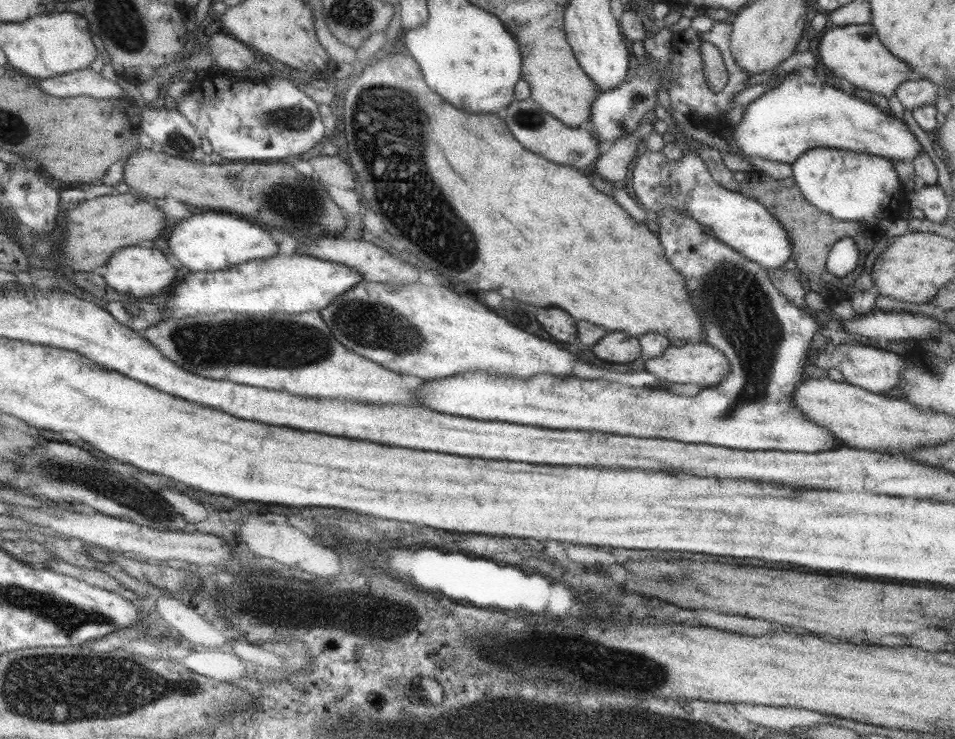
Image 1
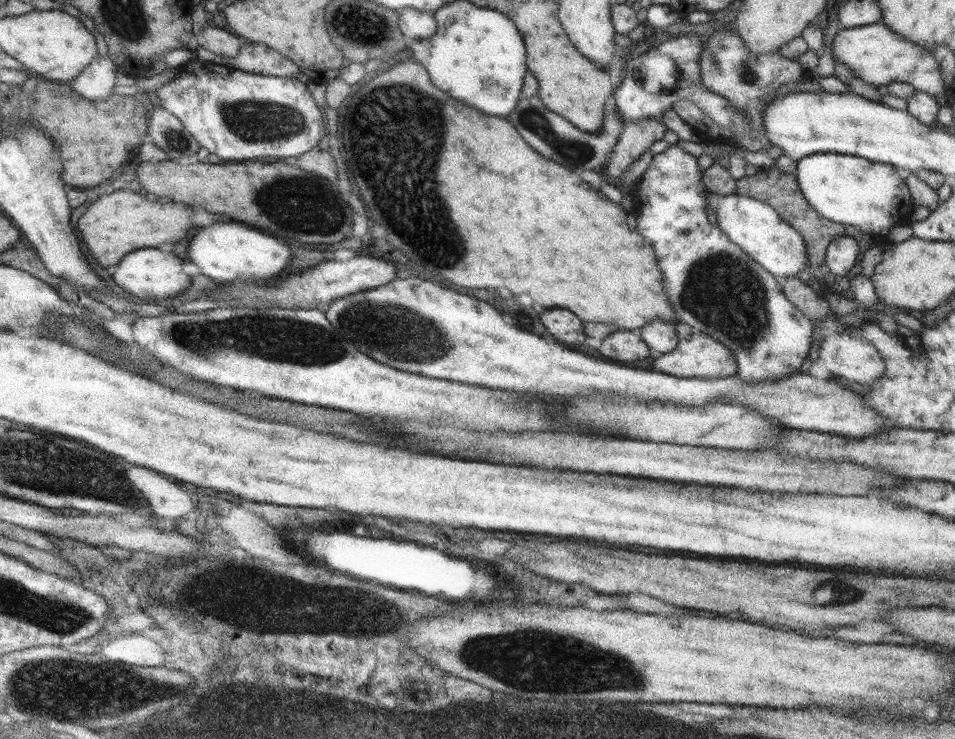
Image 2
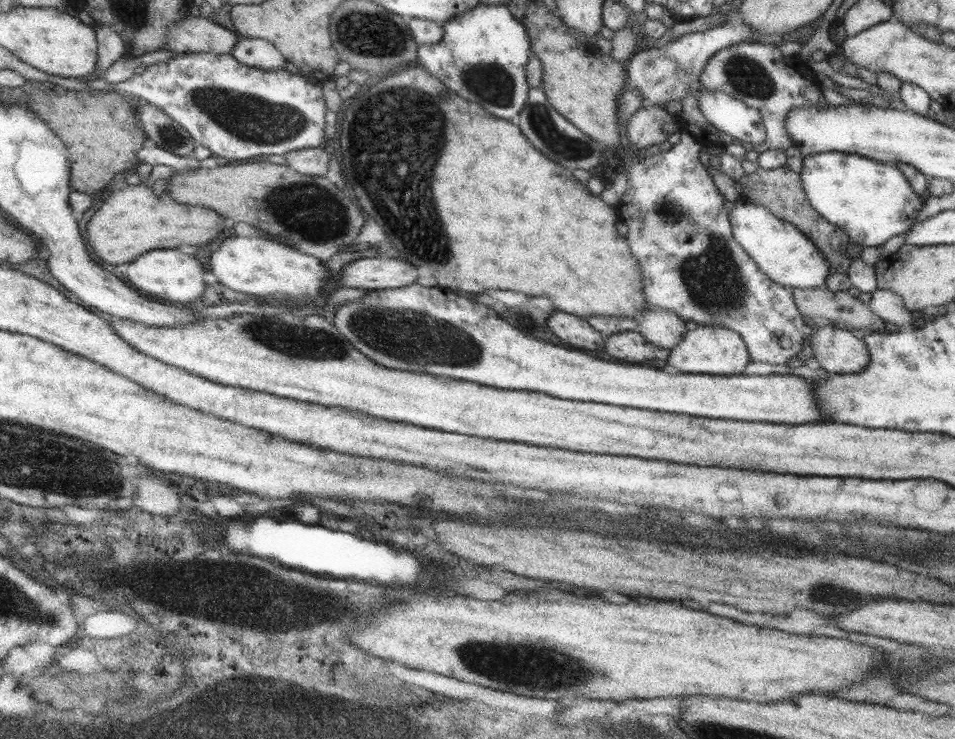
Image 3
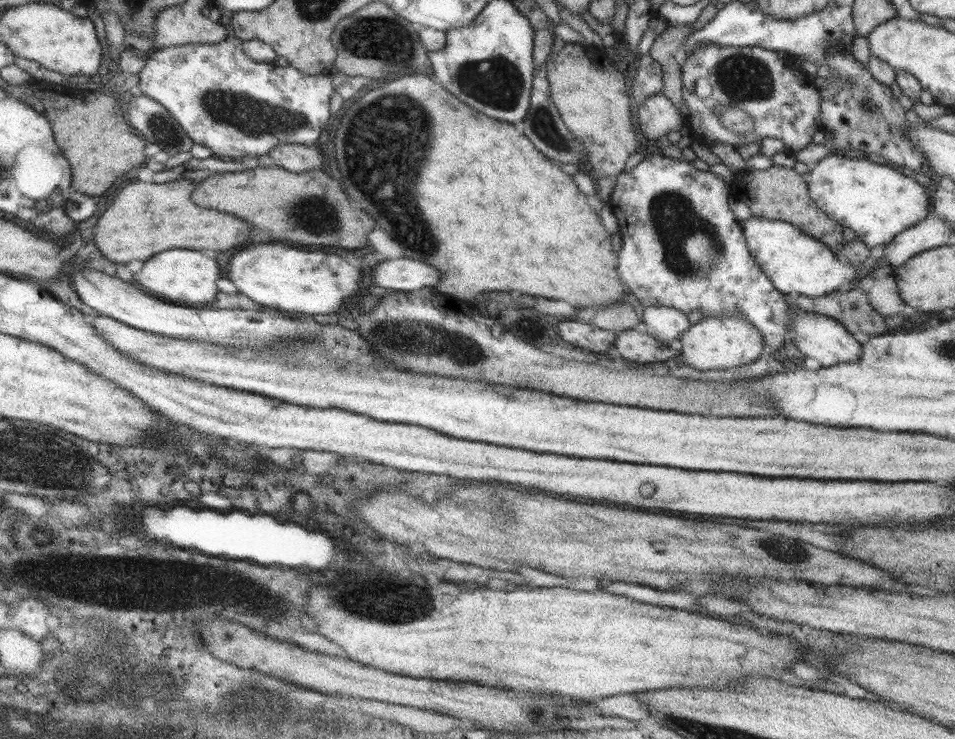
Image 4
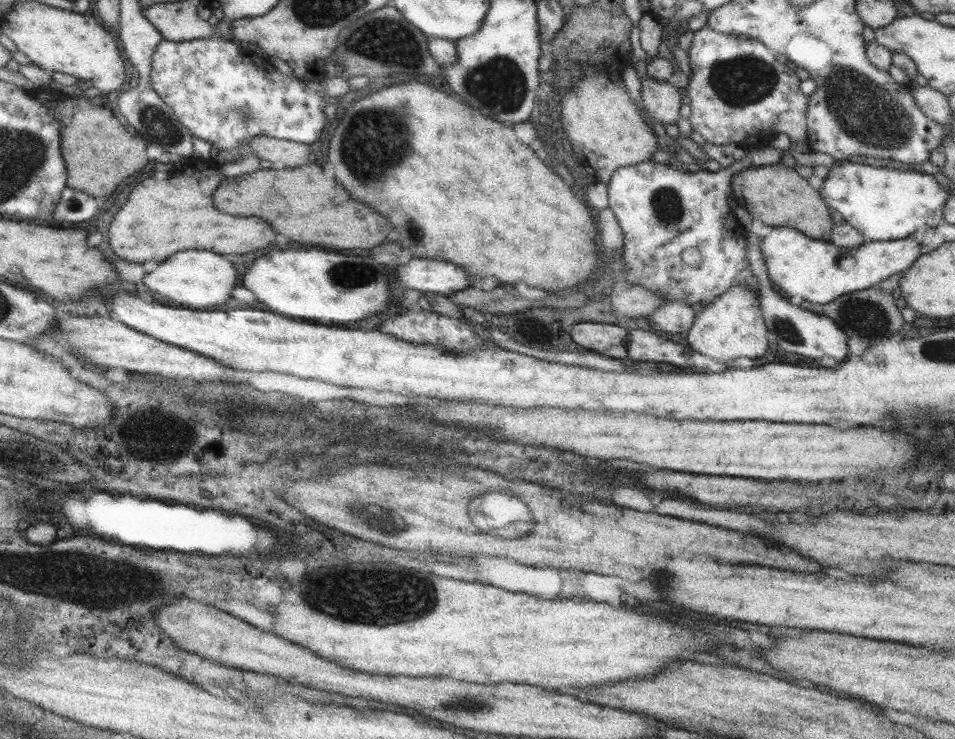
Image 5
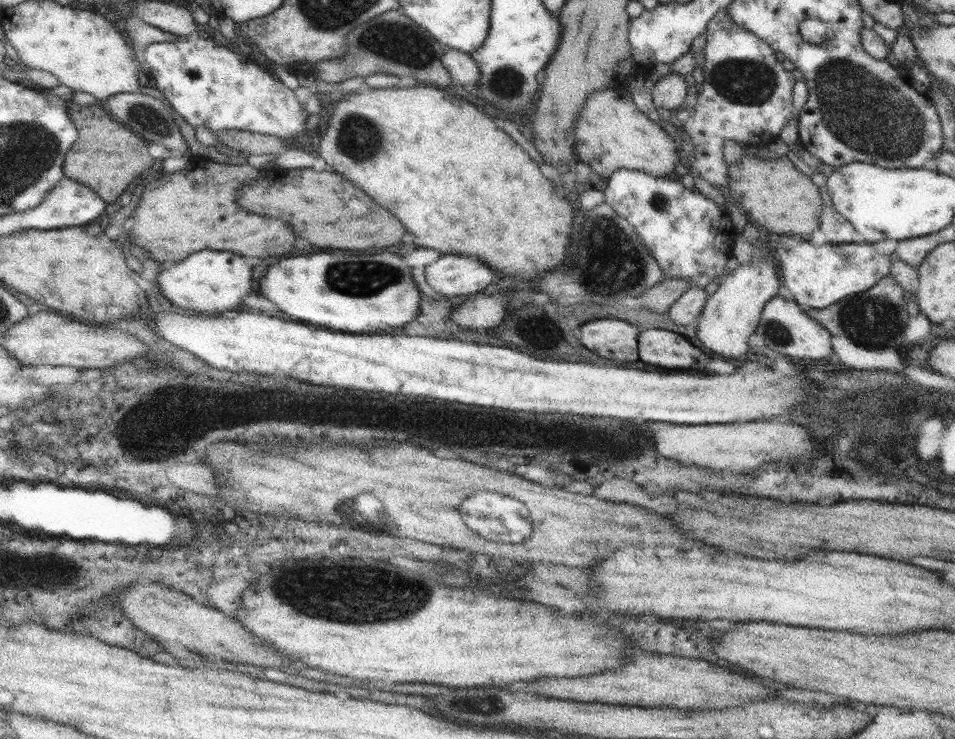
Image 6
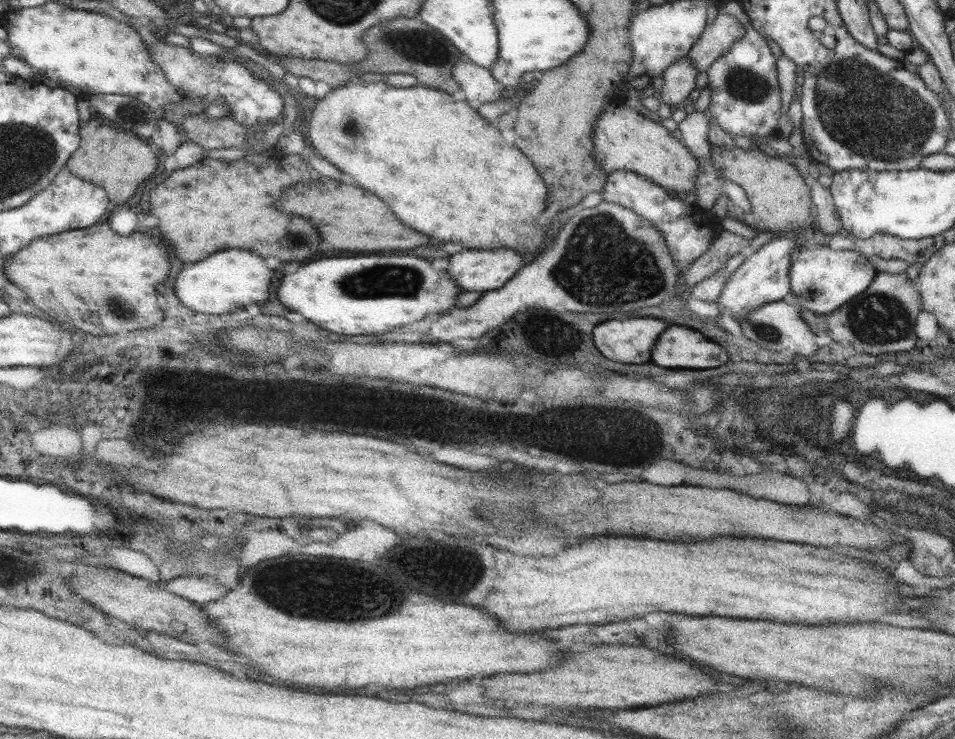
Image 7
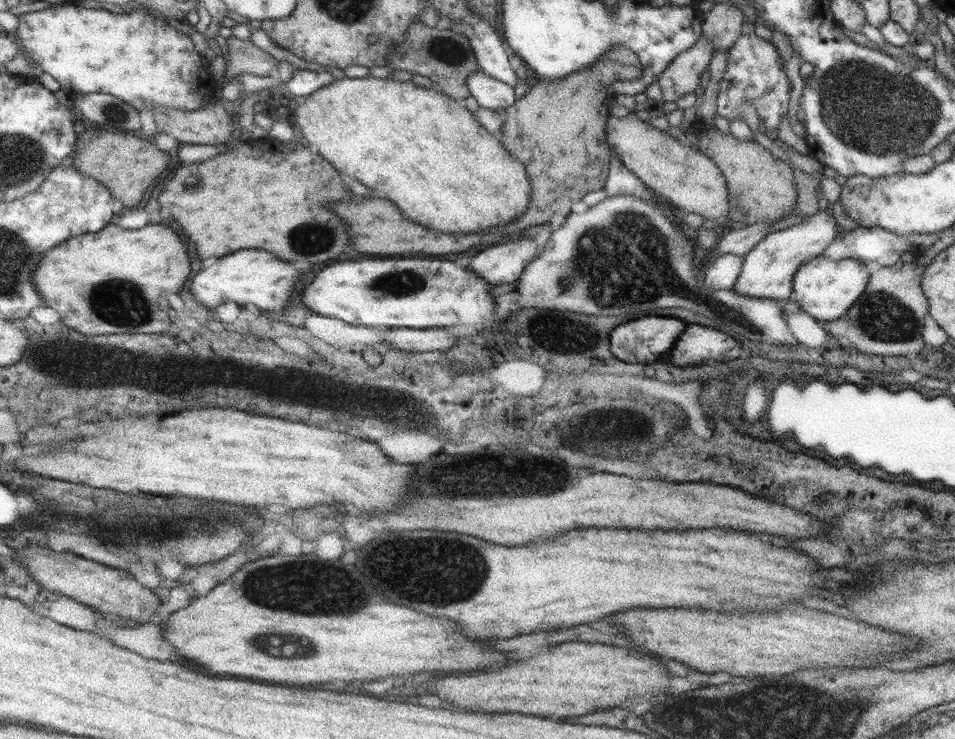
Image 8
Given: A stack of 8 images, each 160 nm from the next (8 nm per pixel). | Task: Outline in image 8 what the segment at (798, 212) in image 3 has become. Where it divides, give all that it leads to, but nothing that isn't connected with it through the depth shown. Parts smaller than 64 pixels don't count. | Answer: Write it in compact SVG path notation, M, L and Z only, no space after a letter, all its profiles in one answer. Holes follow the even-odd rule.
M709 126L707 132L699 132L697 149L721 171L728 194L728 222L772 222L780 220L794 210L797 202L797 187L792 167L775 158L763 145L740 141L733 135L719 132Z

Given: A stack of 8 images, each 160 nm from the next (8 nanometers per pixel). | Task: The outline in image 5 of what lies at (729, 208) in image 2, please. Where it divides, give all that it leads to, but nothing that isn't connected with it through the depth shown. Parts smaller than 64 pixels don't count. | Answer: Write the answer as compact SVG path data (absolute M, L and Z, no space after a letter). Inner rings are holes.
M774 226L759 243L768 279L787 298L799 296L807 302L825 304L835 297L879 287L882 280L905 271L922 254L917 235L893 241L864 241L857 248L839 248L829 241L814 240L794 228Z

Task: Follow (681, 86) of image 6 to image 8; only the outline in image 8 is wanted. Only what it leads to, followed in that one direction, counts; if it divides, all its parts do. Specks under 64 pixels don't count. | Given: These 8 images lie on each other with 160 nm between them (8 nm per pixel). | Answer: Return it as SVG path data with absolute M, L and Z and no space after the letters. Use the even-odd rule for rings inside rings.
M702 35L698 41L680 52L658 76L662 100L675 102L698 87L699 77L714 55L712 44Z

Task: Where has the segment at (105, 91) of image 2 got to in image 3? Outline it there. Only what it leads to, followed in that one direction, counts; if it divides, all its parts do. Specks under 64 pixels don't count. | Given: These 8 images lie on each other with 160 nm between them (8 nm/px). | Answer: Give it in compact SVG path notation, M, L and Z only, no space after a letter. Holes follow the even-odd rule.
M106 24L96 25L96 32L98 33L98 67L94 70L94 76L101 78L101 74L105 74L125 52L125 47L128 45L123 40L123 37L117 33L113 28Z

